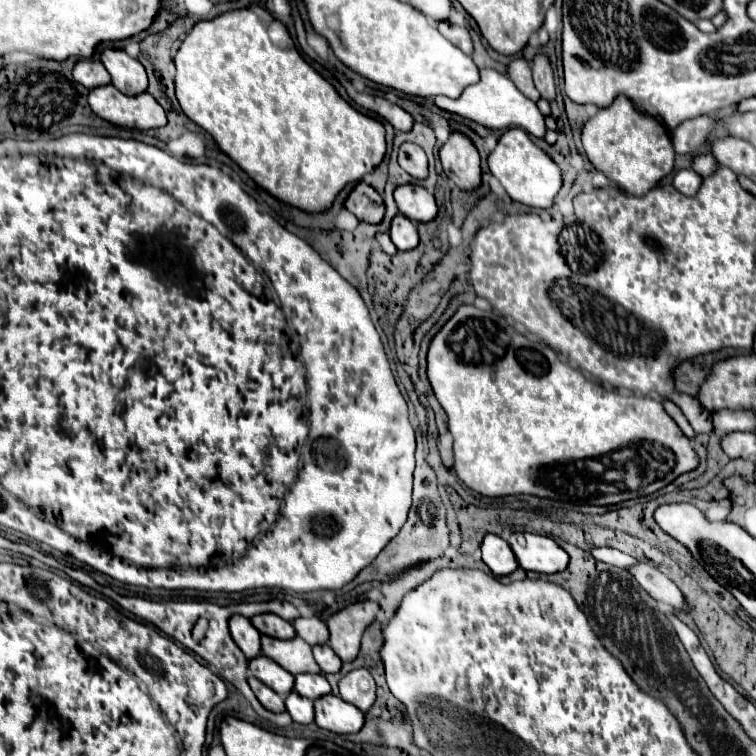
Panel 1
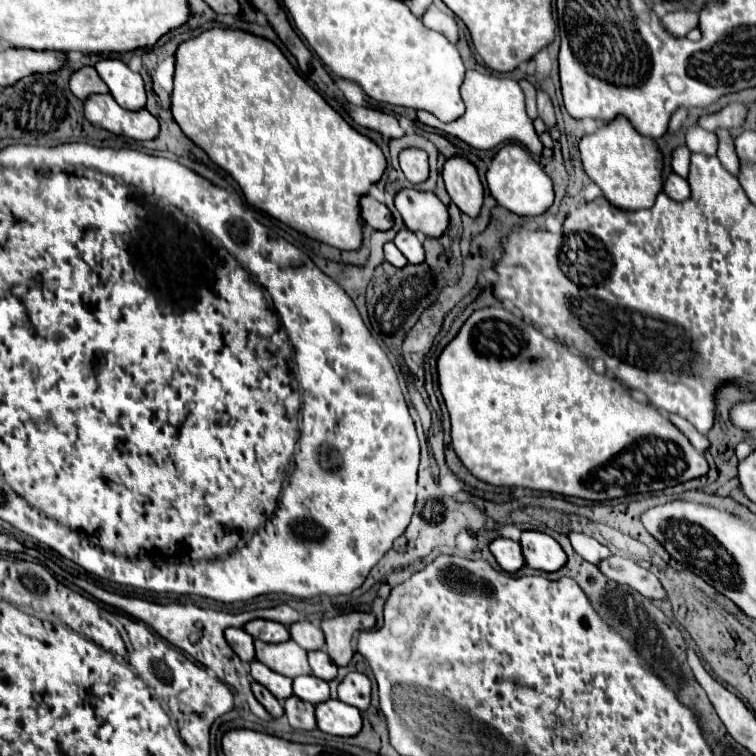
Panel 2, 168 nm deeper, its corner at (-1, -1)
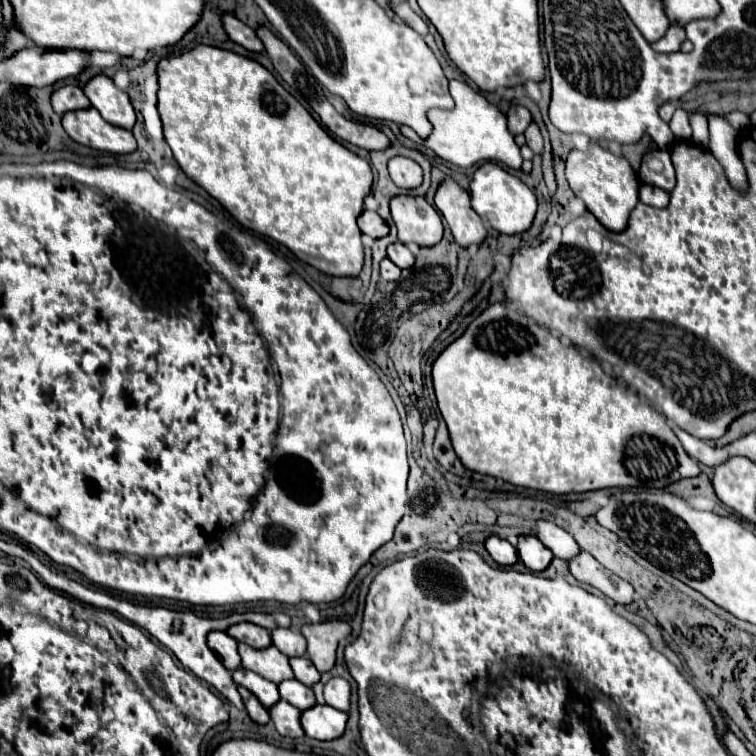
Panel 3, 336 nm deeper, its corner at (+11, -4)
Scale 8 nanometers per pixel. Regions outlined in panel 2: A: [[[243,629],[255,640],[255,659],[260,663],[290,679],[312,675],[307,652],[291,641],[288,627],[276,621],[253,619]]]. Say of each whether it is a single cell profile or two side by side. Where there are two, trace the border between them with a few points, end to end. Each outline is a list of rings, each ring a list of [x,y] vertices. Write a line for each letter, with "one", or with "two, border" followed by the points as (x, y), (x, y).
A: two, border (255, 640), (258, 639), (270, 643), (290, 640)

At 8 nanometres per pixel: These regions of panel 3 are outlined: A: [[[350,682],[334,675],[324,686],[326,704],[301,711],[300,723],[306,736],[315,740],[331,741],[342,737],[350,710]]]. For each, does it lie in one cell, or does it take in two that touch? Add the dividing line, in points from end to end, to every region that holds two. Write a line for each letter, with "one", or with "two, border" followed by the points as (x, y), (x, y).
A: two, border (325, 704), (336, 708), (347, 713)

